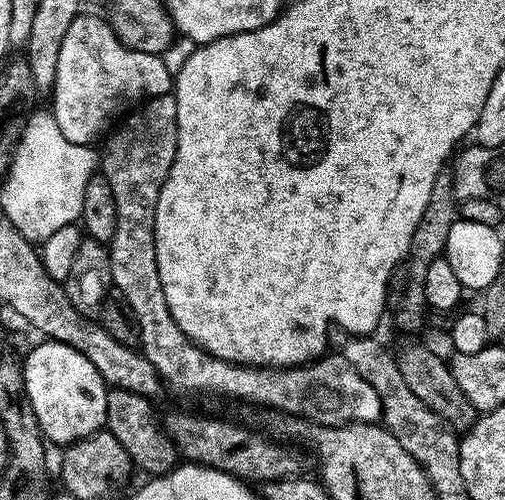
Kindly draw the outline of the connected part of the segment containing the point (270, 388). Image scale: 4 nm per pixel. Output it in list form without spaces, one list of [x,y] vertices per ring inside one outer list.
[[[168,93],[146,98],[140,106],[120,119],[119,125],[104,142],[105,151],[102,149],[99,154],[99,170],[107,184],[111,184],[117,209],[115,236],[107,246],[108,277],[116,290],[123,292],[127,304],[131,304],[135,320],[139,320],[139,349],[147,360],[151,360],[162,383],[181,394],[222,394],[225,398],[238,398],[253,406],[270,406],[273,410],[281,410],[277,412],[282,415],[304,418],[306,422],[319,426],[377,422],[381,418],[379,396],[343,357],[321,356],[316,362],[304,366],[284,368],[240,366],[211,356],[203,347],[196,346],[179,328],[179,324],[175,324],[167,308],[167,296],[163,296],[163,284],[159,284],[153,213],[163,180],[167,180],[167,172],[175,160],[176,97]]]

